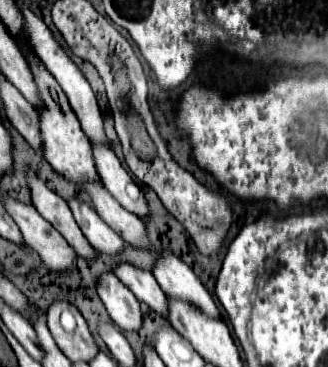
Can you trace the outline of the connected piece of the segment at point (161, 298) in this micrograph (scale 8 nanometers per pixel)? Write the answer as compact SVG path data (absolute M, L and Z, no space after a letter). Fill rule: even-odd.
M121 261L121 263L113 265L113 273L133 291L133 295L139 301L147 303L157 313L167 315L167 309L163 309L163 305L167 305L165 293L161 291L159 283L155 281L155 277L147 269L131 265L129 261Z

